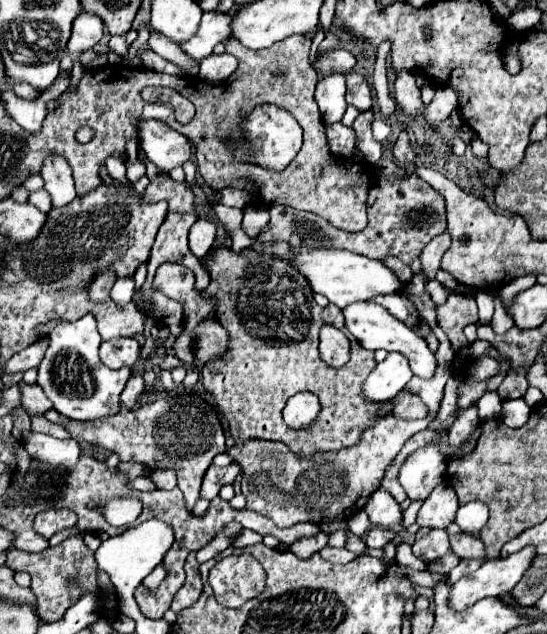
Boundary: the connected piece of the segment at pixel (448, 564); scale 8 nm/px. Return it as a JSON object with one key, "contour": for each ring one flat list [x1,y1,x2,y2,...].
{"contour":[[450,553,441,559,435,559,428,563,427,569,431,573,446,575,460,562,460,558,455,553]]}

